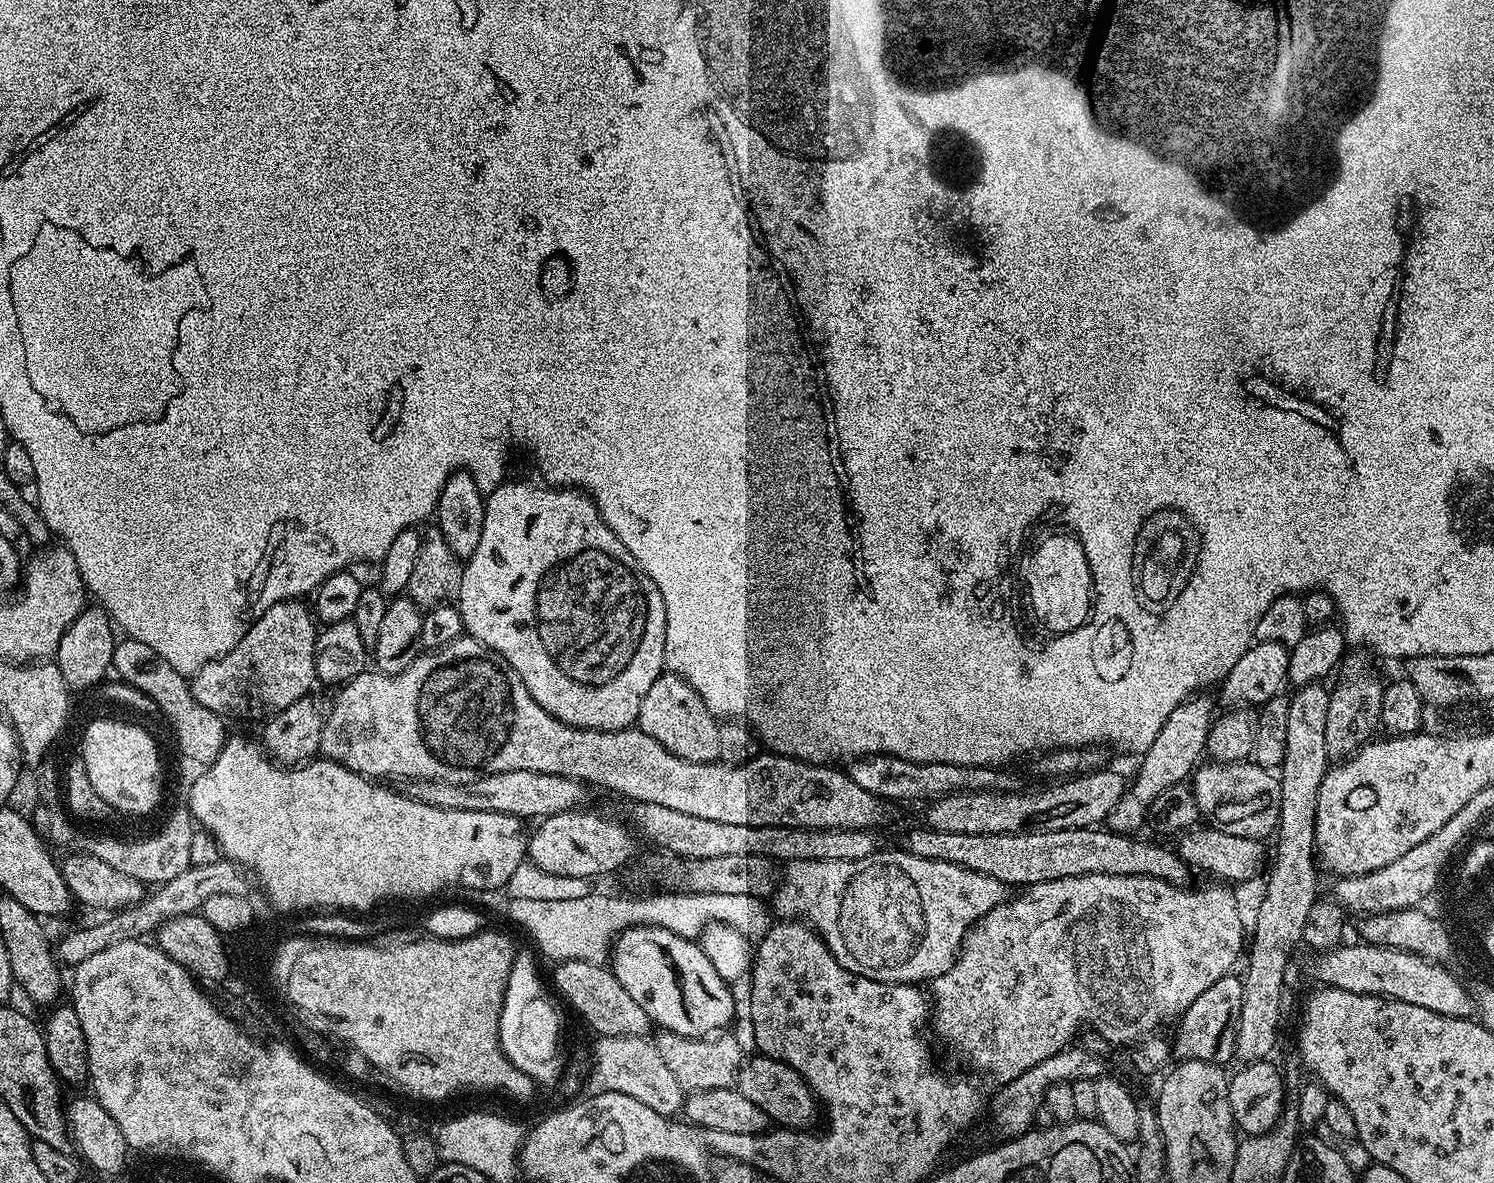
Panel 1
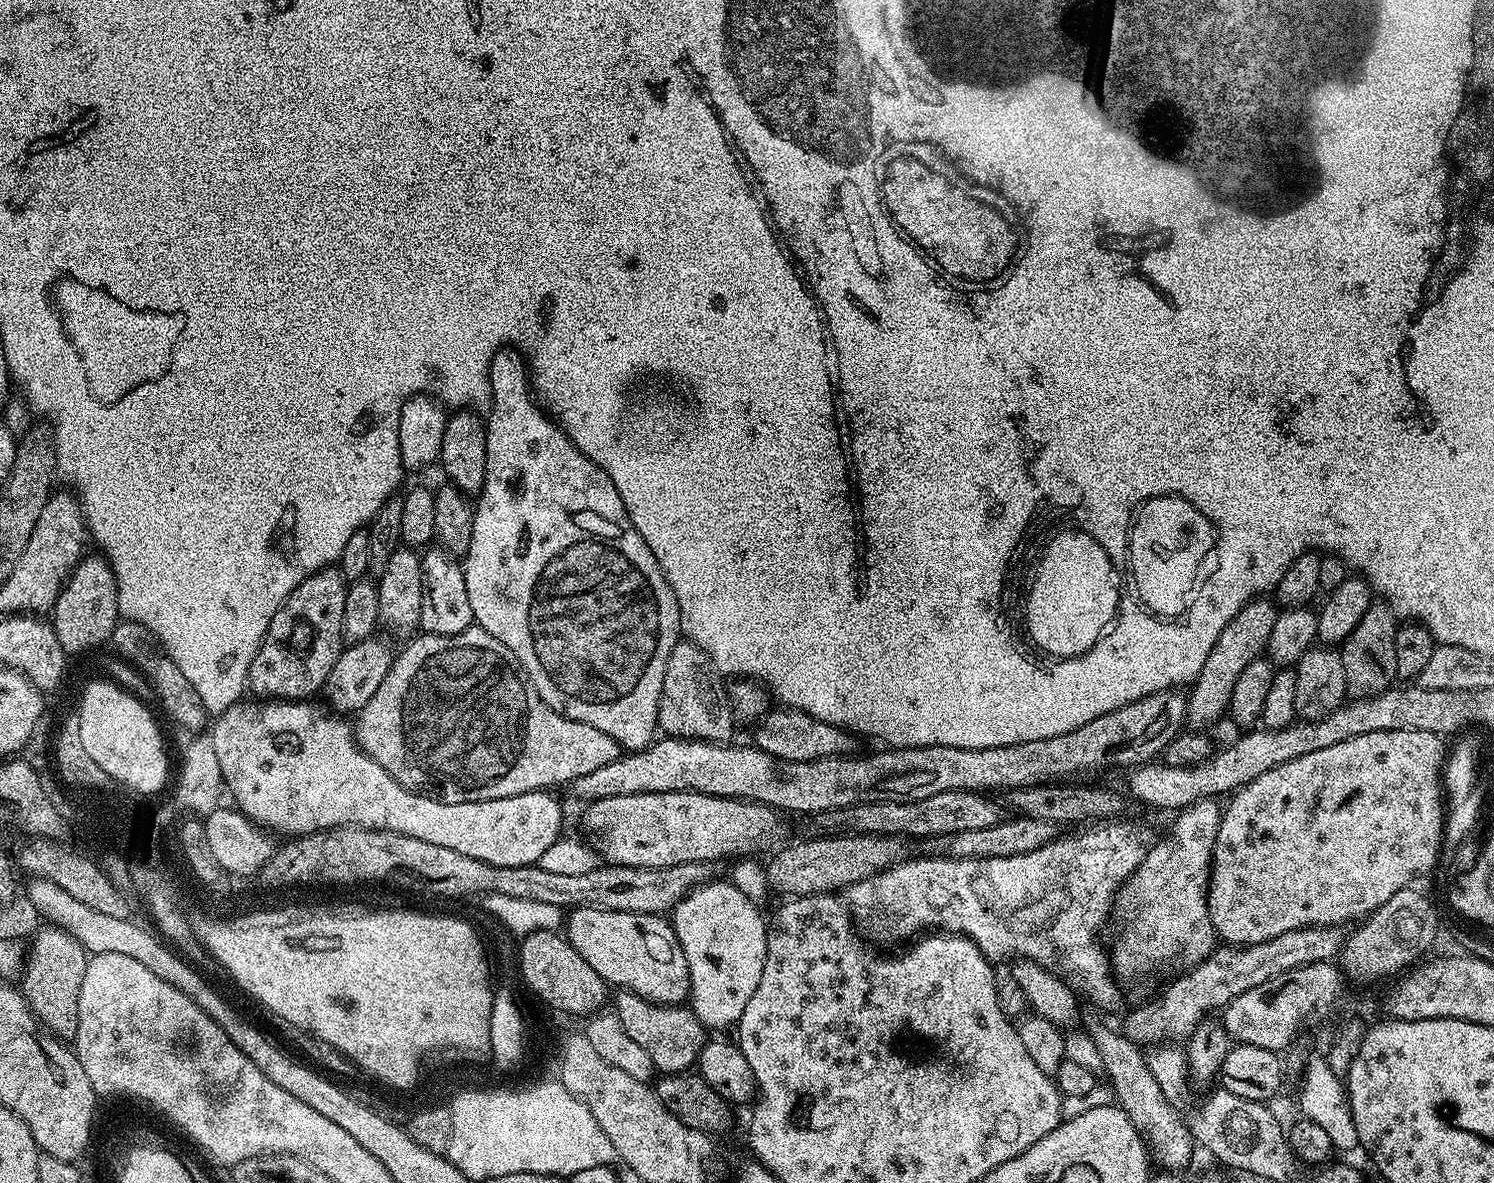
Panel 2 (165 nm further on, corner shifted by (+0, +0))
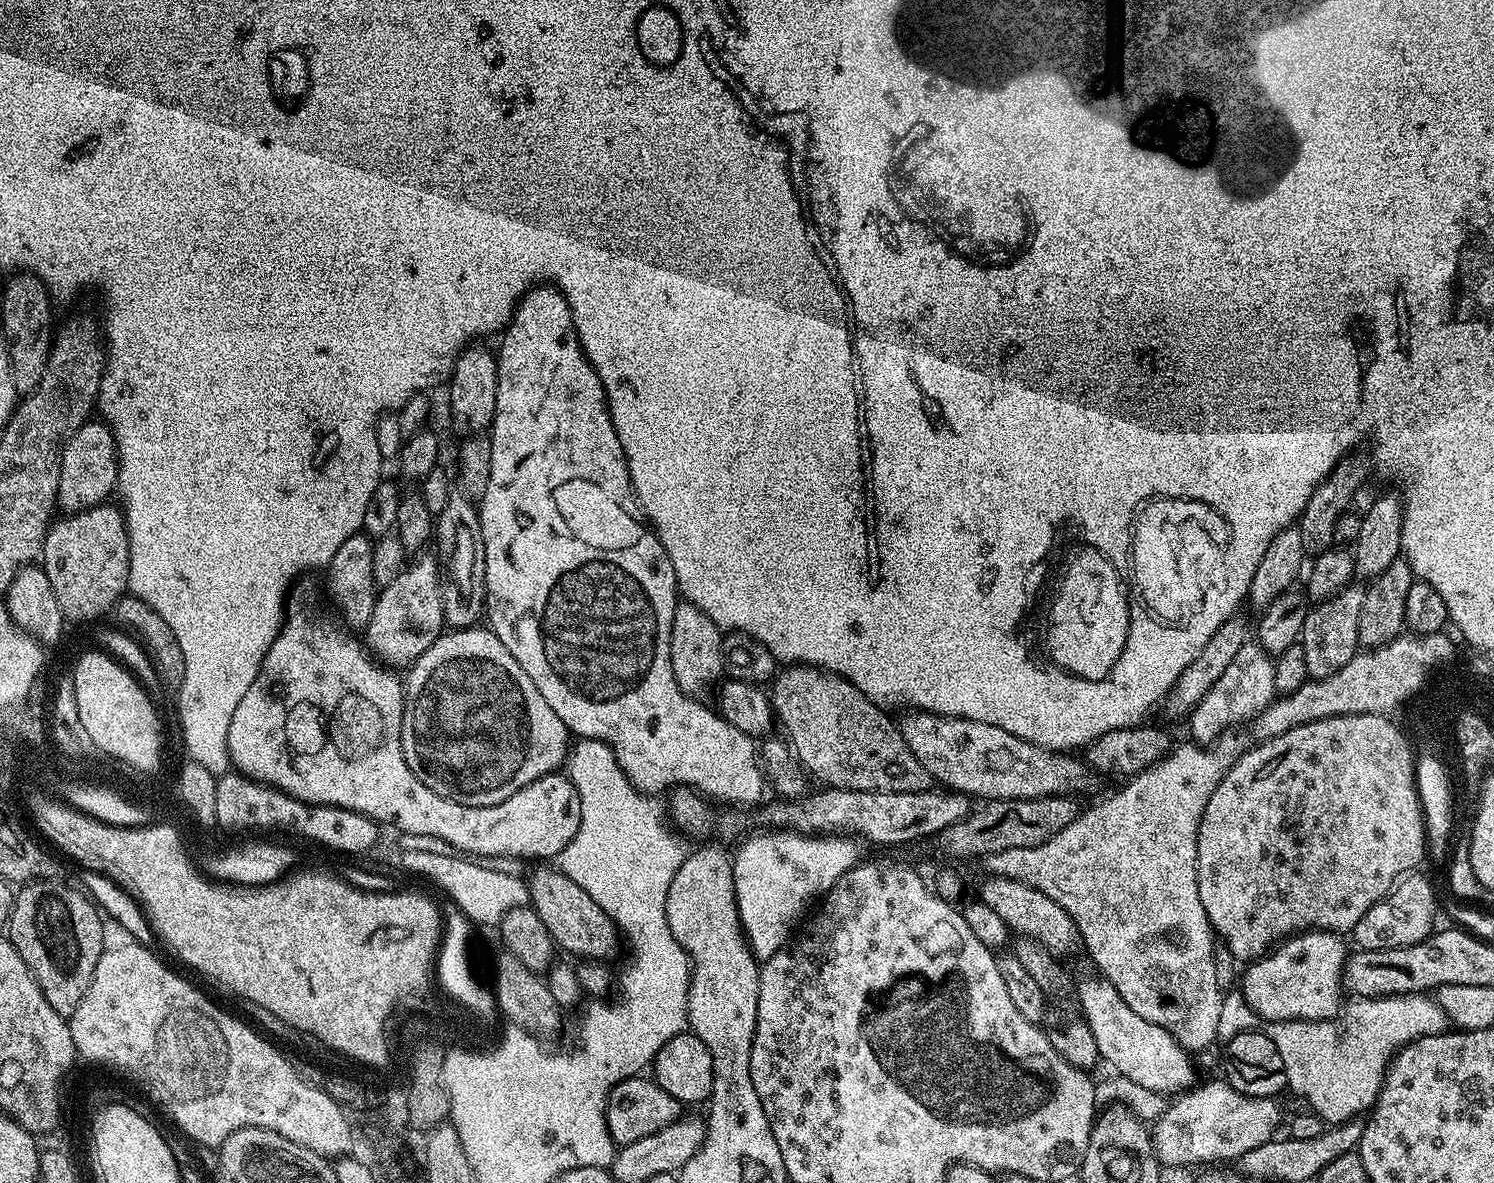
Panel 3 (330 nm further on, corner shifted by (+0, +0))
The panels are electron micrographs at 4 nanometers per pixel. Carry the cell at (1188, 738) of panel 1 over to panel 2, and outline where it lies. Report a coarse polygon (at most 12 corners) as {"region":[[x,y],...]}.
{"region":[[1254,598],[1218,634],[1187,695],[1187,723],[1214,723],[1265,655],[1277,605]]}

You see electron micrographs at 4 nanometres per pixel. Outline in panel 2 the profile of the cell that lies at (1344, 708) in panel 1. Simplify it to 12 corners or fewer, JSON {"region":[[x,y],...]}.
{"region":[[1370,604],[1340,648],[1348,696],[1364,699],[1396,677],[1398,618]]}

